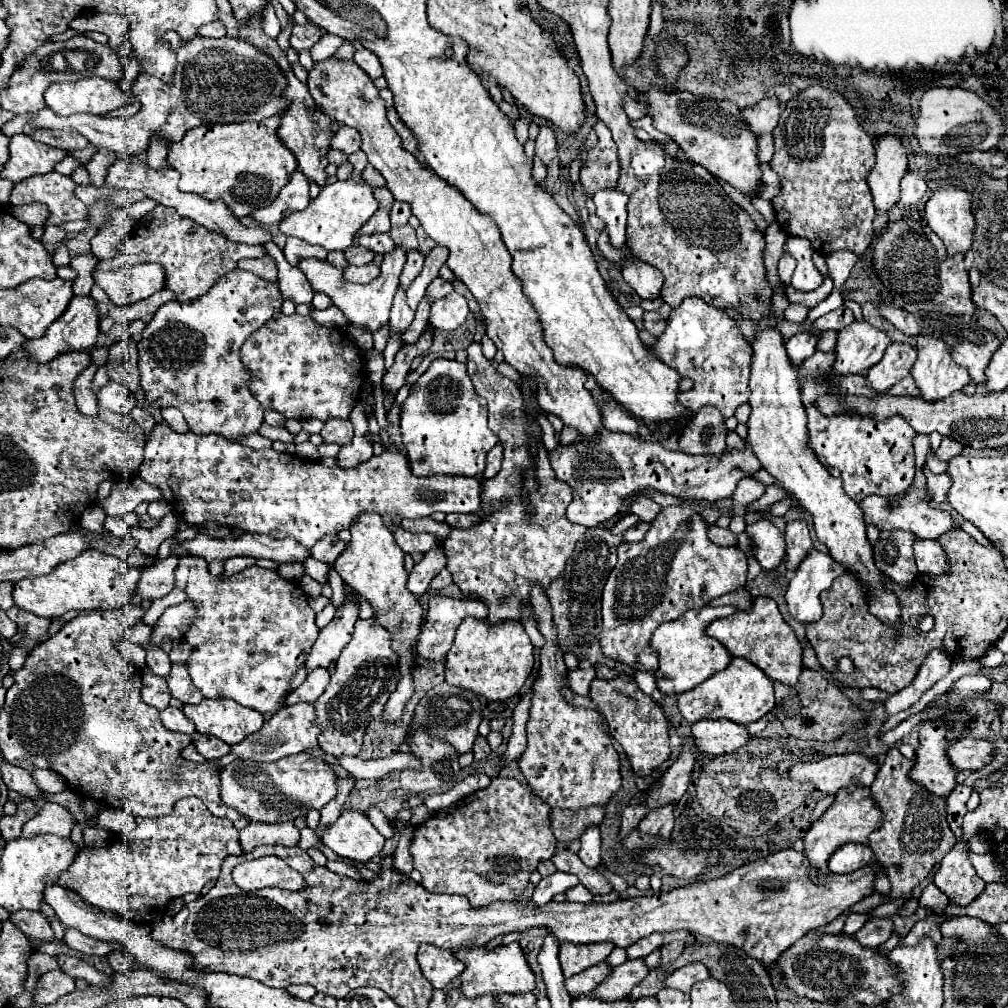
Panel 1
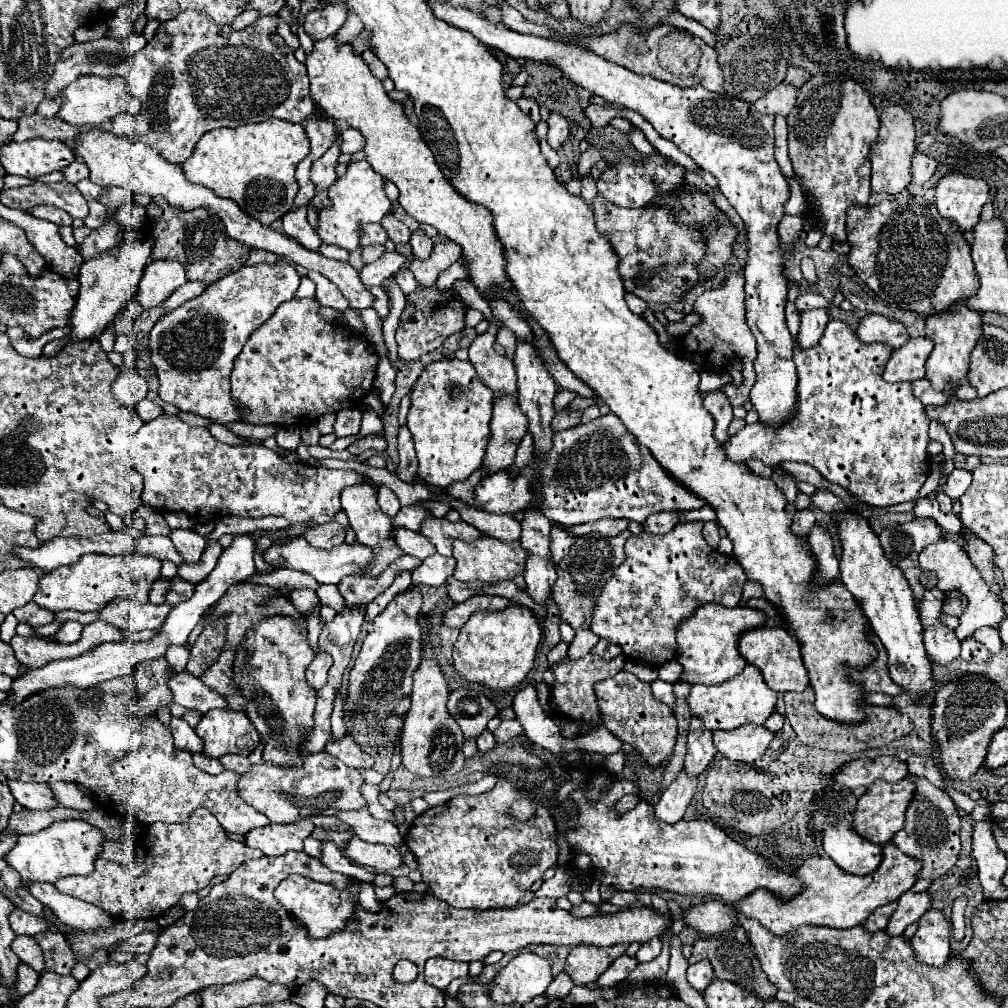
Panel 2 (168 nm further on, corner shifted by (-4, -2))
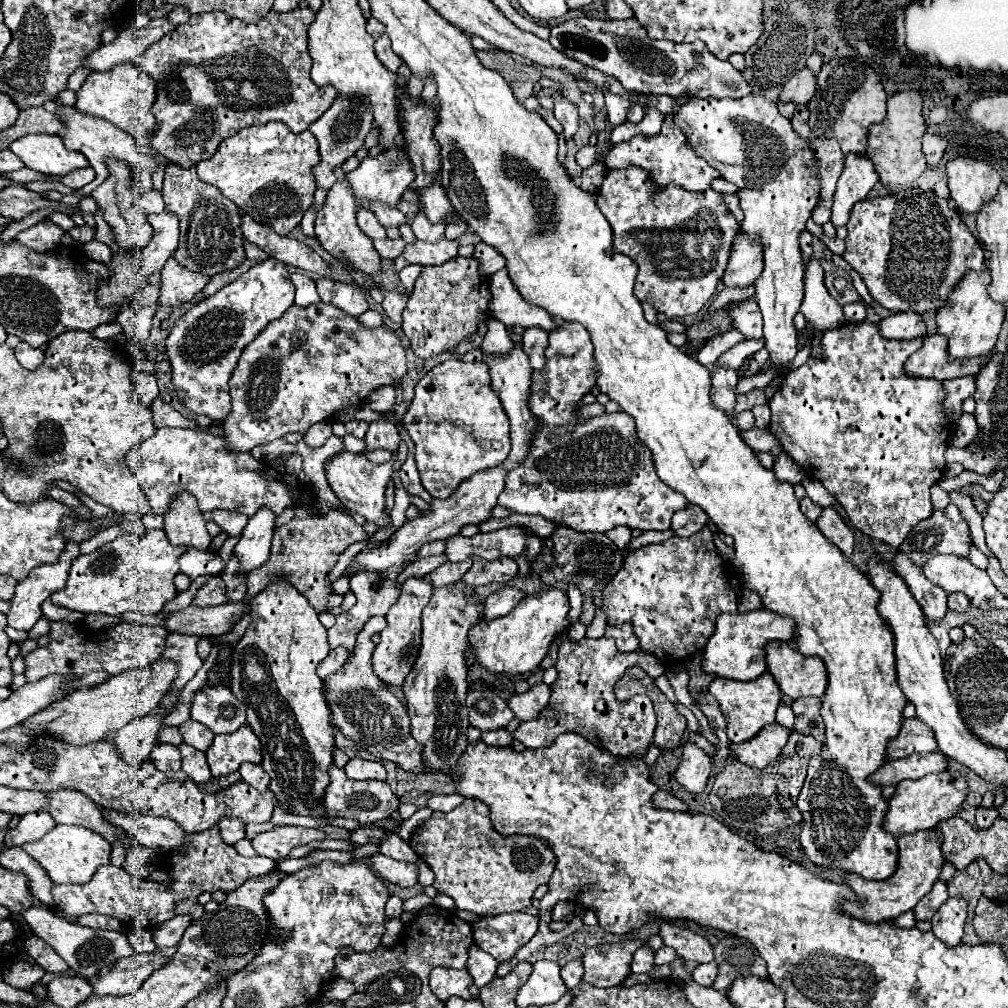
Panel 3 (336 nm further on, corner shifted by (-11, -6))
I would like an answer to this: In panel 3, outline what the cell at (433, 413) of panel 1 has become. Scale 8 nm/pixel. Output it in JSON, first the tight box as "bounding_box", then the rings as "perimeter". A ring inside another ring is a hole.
{"bounding_box":[402,358,510,498],"perimeter":[[[452,358],[432,368],[416,384],[416,396],[402,420],[416,446],[422,486],[432,498],[450,496],[474,472],[500,464],[510,452],[510,426],[490,388],[486,362],[466,364]]]}

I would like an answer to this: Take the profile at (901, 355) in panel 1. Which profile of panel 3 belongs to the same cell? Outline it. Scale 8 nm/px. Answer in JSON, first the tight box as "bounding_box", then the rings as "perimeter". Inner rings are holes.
{"bounding_box":[904,334,988,380],"perimeter":[[[940,334],[926,336],[922,348],[914,352],[904,362],[904,374],[912,378],[932,378],[932,380],[948,380],[958,376],[976,374],[988,358],[982,360],[946,360],[946,338]]]}

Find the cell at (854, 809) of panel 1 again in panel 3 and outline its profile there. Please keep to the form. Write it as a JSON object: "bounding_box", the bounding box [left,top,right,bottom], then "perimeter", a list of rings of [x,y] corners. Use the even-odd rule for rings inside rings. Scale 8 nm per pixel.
{"bounding_box":[882,772,966,836],"perimeter":[[[938,772],[920,780],[902,780],[896,784],[896,792],[888,800],[888,812],[882,820],[882,830],[892,836],[916,834],[920,830],[932,830],[938,822],[954,816],[966,798],[966,780],[960,774]]]}

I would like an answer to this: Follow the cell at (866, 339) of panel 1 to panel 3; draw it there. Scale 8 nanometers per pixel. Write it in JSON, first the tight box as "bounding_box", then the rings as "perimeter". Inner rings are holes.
{"bounding_box":[880,312,926,340],"perimeter":[[[898,312],[880,320],[880,334],[886,340],[914,340],[926,334],[926,326],[918,312]]]}

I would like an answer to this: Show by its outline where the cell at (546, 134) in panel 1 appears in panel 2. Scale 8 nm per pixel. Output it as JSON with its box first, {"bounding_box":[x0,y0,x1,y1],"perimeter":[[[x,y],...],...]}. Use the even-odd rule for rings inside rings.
{"bounding_box":[547,112,569,150],"perimeter":[[[551,112],[551,116],[549,116],[547,122],[549,122],[547,142],[551,144],[551,148],[559,150],[559,148],[563,146],[563,142],[567,140],[567,136],[569,136],[569,124],[567,124],[567,120],[565,120],[561,114],[557,114],[557,112]]]}

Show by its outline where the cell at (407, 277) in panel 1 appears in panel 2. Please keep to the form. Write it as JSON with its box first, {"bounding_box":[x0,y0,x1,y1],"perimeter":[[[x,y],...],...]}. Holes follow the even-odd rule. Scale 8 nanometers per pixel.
{"bounding_box":[411,230,433,258],"perimeter":[[[417,230],[411,234],[411,248],[413,248],[413,256],[415,258],[429,258],[431,250],[433,250],[433,240],[423,232],[423,230]]]}

